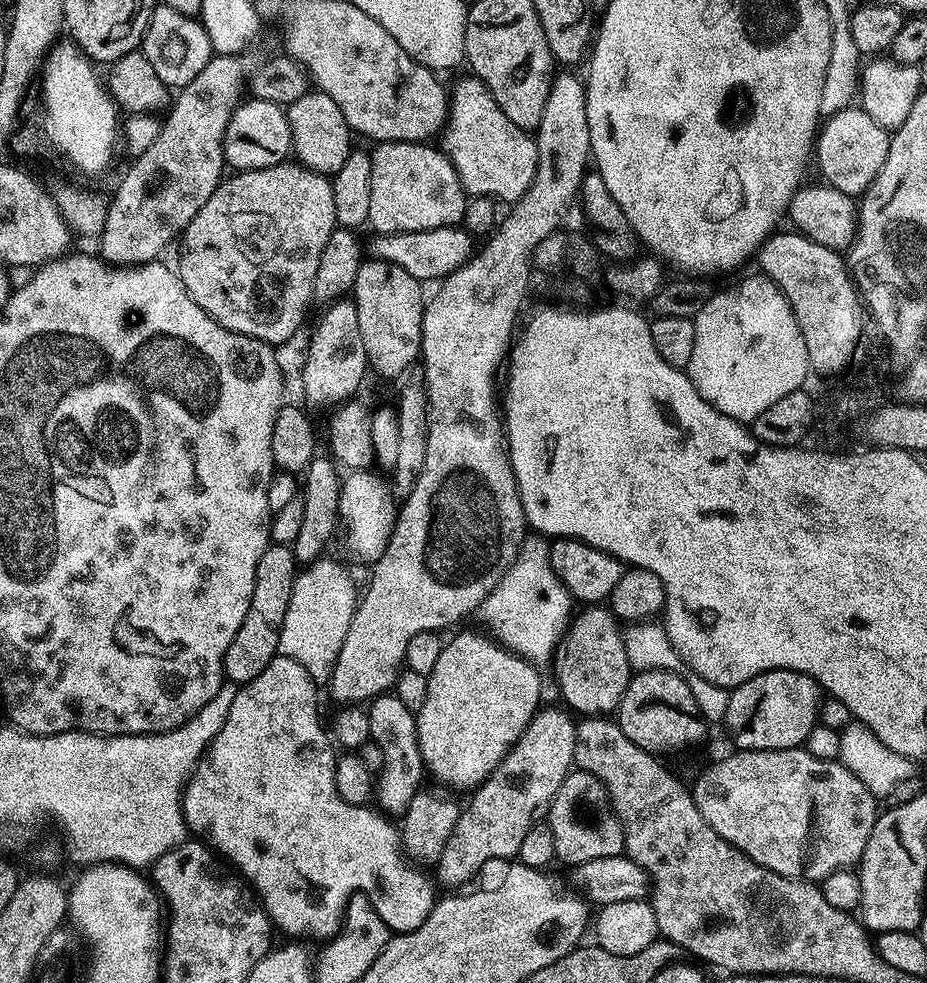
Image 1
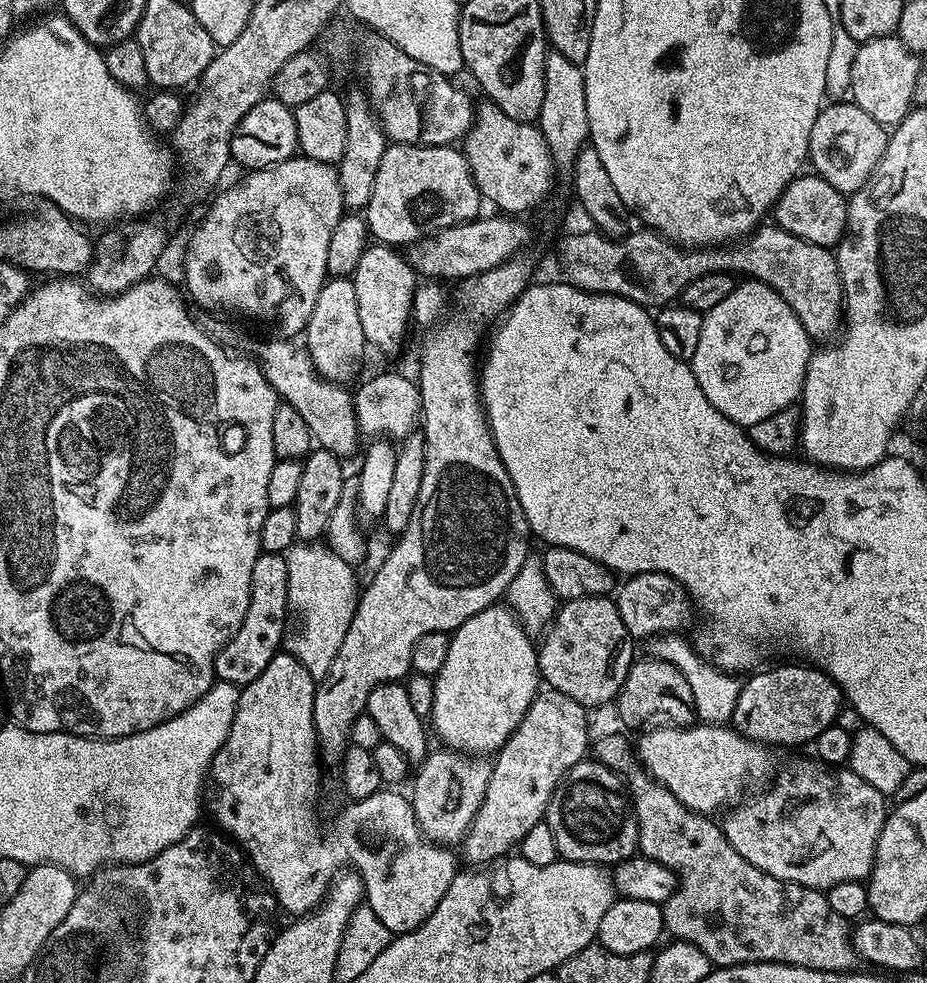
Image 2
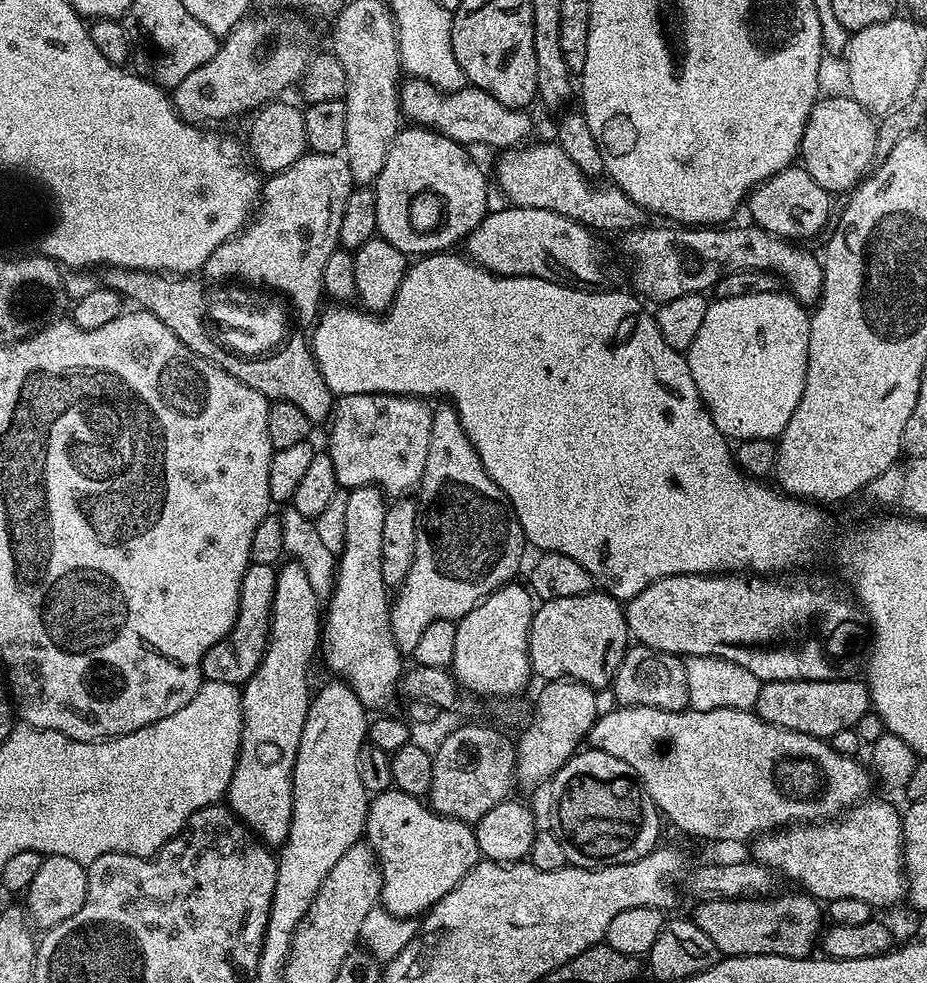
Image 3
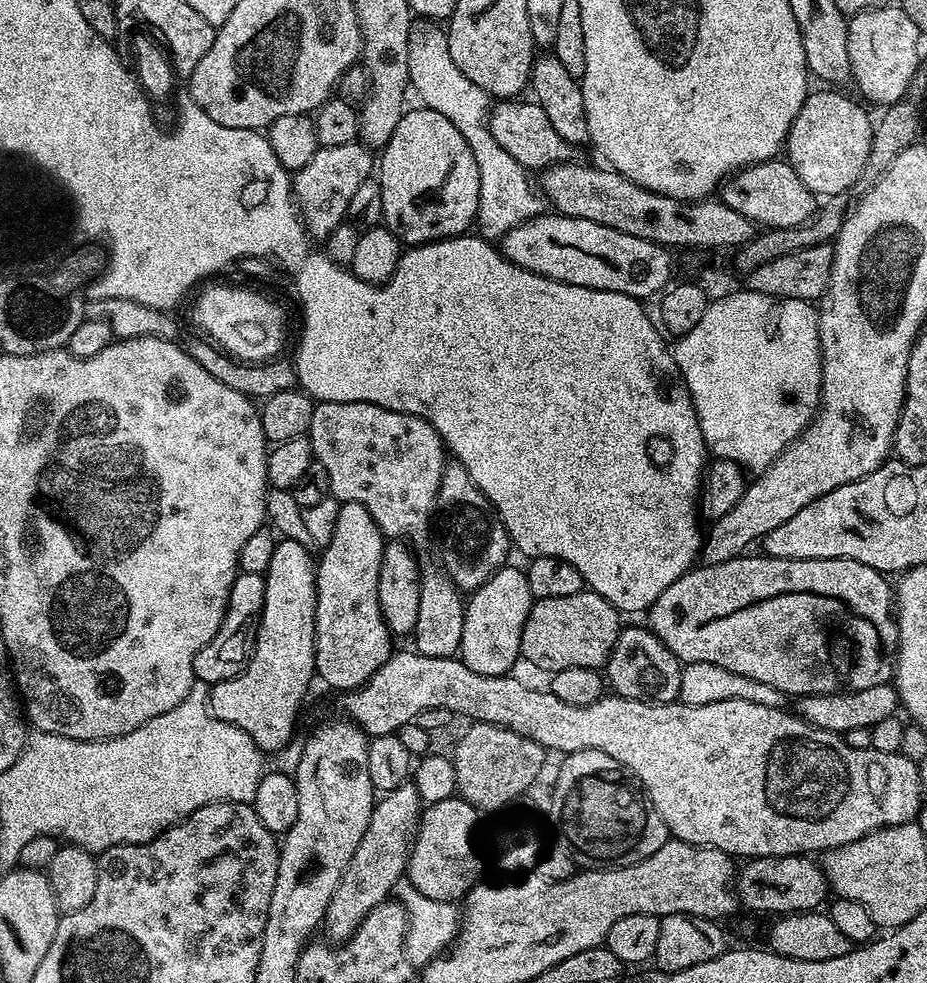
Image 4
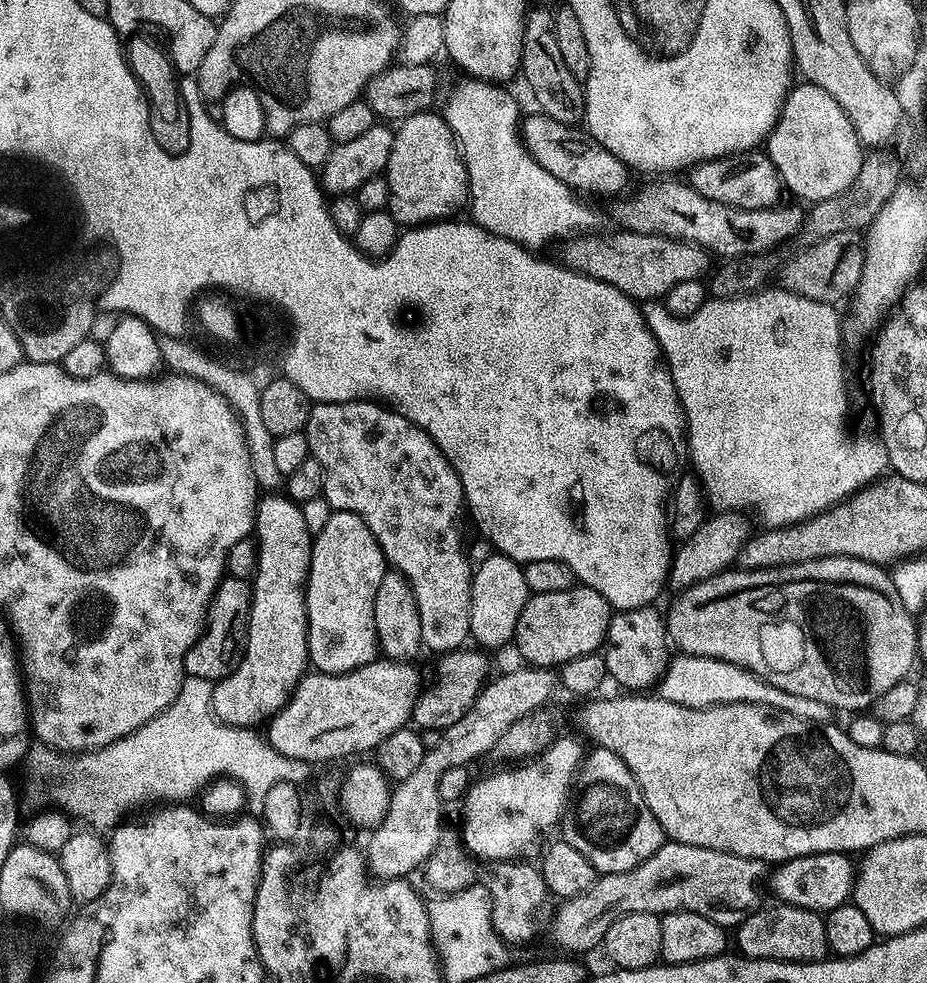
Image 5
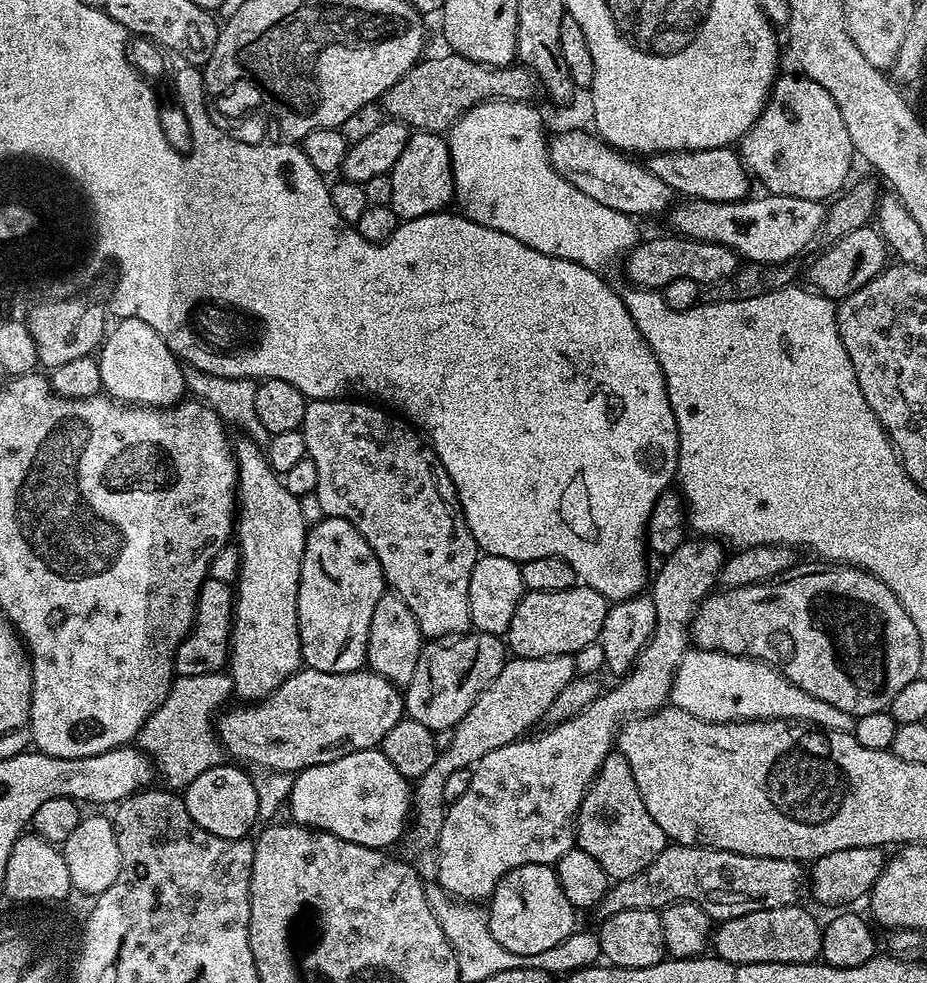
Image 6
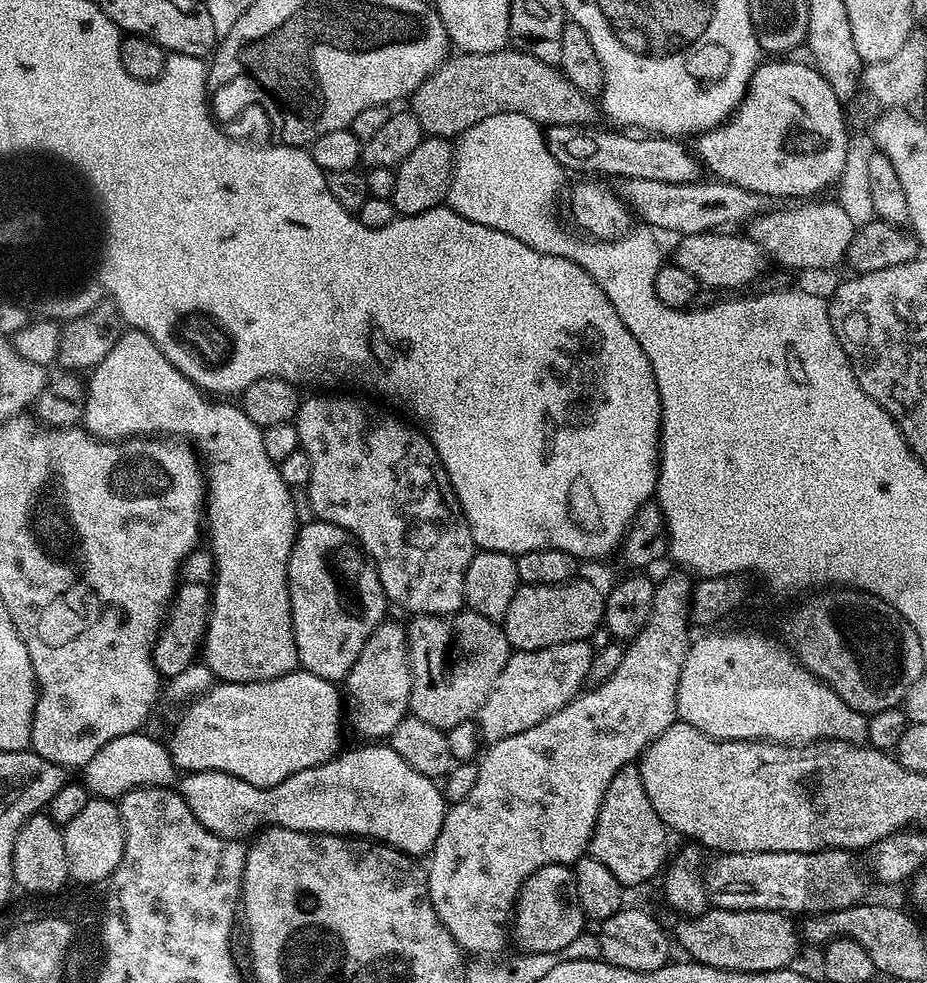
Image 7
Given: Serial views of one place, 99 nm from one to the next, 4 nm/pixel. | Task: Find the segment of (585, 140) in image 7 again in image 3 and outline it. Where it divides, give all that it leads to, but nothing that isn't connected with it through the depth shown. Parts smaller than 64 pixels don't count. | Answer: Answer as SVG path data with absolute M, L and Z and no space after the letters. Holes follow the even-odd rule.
M791 164L753 188L746 201L757 227L780 239L803 240L816 235L828 222L831 195L810 178L802 166Z

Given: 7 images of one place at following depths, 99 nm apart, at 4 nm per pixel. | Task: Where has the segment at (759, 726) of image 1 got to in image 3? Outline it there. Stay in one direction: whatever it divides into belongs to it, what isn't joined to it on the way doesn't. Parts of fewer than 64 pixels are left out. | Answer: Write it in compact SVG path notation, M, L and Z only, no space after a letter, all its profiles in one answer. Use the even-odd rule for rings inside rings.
M856 679L770 680L761 683L754 711L757 716L774 726L828 740L838 734L838 730L855 728L858 718L862 718L862 714L871 709L872 699L868 696L868 685L863 679Z

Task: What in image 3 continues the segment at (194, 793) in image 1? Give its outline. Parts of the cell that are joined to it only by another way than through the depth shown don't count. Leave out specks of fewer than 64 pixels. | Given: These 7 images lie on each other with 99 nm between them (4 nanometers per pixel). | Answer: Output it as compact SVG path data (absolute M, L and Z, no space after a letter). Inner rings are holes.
M281 563L276 573L276 593L274 594L274 606L272 607L272 629L268 635L268 649L258 666L258 670L254 670L254 674L248 679L248 683L243 685L242 692L244 692L244 697L238 701L239 707L244 713L244 729L240 735L240 757L236 759L234 774L230 778L230 786L226 793L226 803L235 816L244 821L269 846L283 845L290 830L290 818L292 817L292 771L294 770L294 762L298 754L298 742L302 738L302 726L306 726L306 714L308 713L308 702L310 699L310 688L308 692L308 663L311 662L312 655L315 652L317 655L318 649L322 644L322 606L321 603L320 606L318 603L320 603L319 597L310 586L310 578L306 578L306 570L302 570L300 563ZM389 790L373 795L364 830L380 863L380 904L395 916L423 917L482 859L473 825L440 816L421 797L405 792Z

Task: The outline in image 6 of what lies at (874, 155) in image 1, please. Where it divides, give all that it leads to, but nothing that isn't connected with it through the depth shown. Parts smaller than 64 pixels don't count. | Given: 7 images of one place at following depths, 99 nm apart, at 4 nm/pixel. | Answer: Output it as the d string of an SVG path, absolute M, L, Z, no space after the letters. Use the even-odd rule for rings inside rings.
M781 75L773 83L759 118L752 129L738 141L738 155L748 172L756 180L760 179L771 195L824 202L835 197L849 183L848 174L853 171L854 149L850 134L846 134L846 122L842 122L840 107L836 105L834 98L830 98L830 94L826 94L826 90L822 90L822 86L818 86L818 82L810 77L795 75Z

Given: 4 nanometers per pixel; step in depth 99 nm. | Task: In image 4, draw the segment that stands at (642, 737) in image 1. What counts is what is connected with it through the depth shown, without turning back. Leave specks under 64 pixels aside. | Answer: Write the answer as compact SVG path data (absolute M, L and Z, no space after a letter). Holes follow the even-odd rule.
M621 627L614 650L606 665L606 680L617 696L642 700L649 704L671 704L680 694L681 660L663 644L652 629Z

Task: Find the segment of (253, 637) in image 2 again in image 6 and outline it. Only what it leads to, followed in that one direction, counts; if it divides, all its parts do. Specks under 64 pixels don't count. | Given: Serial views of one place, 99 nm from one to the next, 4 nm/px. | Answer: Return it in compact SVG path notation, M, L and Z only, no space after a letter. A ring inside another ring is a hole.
M208 578L200 588L196 599L196 618L188 636L176 648L176 676L193 676L223 672L230 660L232 622L234 619L234 588L226 582Z

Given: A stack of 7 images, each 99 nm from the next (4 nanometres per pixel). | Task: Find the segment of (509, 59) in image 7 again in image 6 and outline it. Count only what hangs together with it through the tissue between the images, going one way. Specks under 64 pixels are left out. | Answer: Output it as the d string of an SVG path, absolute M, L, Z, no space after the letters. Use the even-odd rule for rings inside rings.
M447 54L448 56L432 56L421 59L403 76L386 90L382 98L382 107L389 117L400 121L401 124L408 125L409 129L418 132L435 132L444 134L451 129L452 125L459 120L463 112L480 104L483 100L523 100L529 99L528 95L534 88L534 77L527 68L523 66L509 66L507 68L495 68L489 64L479 64L465 56Z

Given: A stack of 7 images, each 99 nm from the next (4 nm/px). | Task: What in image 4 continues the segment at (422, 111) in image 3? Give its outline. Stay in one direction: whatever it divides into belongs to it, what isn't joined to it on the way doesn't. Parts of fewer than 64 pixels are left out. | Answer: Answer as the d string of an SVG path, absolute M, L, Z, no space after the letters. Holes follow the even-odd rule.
M501 99L497 103L500 105L497 108L495 105L489 111L486 123L494 142L498 142L498 146L502 146L502 150L506 150L506 154L510 154L510 158L514 158L514 162L518 162L523 168L529 170L543 170L550 167L551 164L571 161L572 152L574 152L573 145L567 144L555 132L554 126L550 126L550 118L546 118L546 110L542 110L542 106L536 103L535 99L524 99Z

